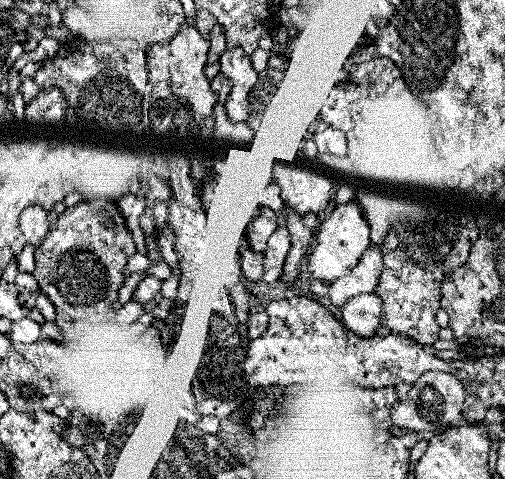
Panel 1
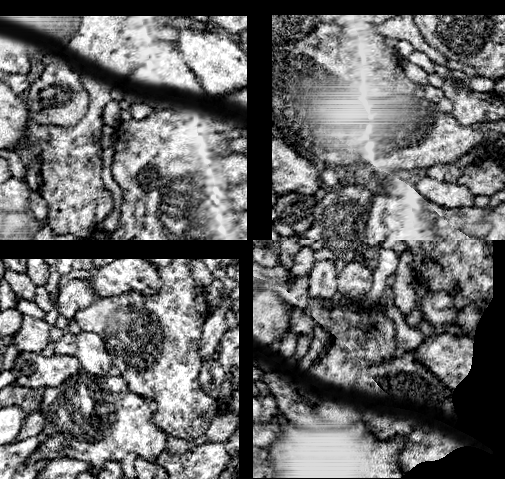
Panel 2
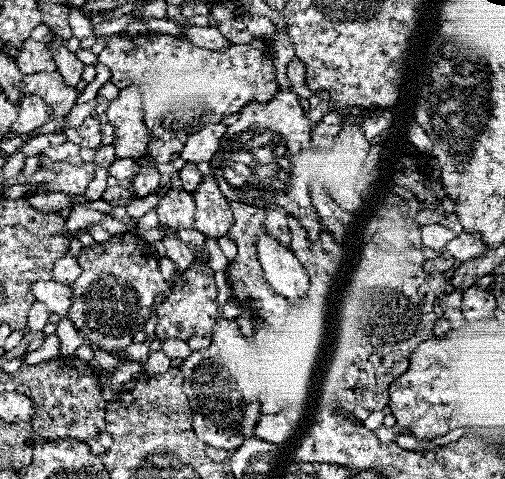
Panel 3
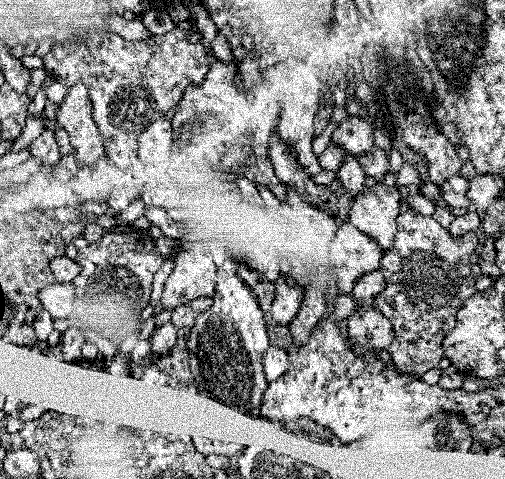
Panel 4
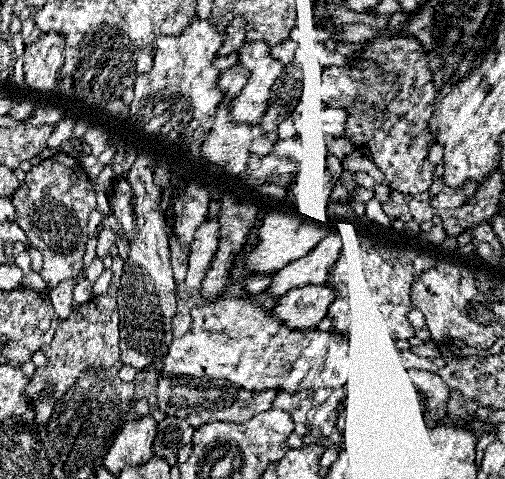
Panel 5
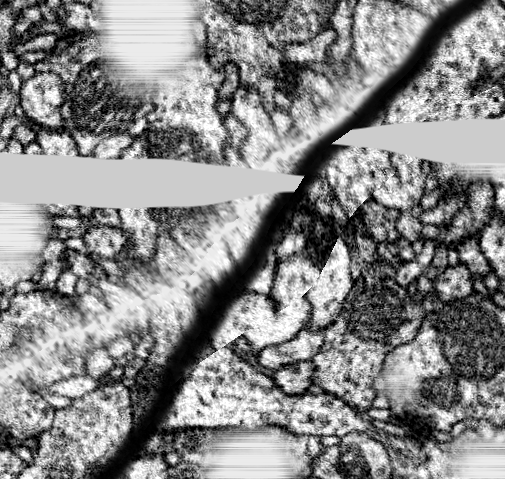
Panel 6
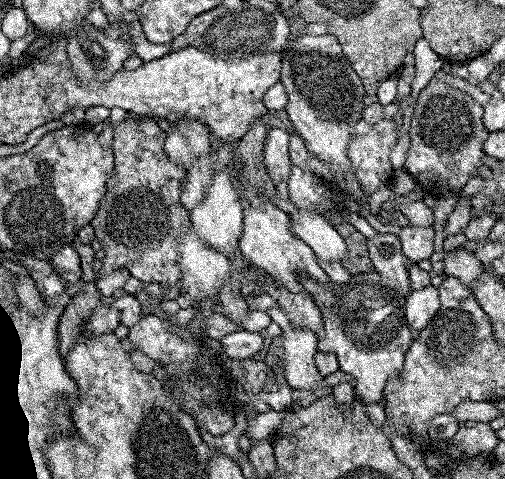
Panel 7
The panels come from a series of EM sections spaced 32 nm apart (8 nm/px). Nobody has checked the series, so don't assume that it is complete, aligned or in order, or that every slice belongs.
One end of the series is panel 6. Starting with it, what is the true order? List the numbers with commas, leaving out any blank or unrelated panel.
6, 1, 5, 2, 7, 4, 3

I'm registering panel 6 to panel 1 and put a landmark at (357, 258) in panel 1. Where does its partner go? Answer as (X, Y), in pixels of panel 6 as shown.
(297, 328)

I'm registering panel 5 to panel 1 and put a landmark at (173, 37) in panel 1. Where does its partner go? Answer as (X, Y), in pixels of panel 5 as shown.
(182, 26)

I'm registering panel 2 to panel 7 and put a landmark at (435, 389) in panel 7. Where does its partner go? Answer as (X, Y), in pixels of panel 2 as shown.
(174, 373)

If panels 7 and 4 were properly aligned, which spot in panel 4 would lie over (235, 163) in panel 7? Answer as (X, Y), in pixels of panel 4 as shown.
(327, 299)

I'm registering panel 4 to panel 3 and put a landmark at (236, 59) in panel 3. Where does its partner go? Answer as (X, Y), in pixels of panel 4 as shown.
(166, 50)

